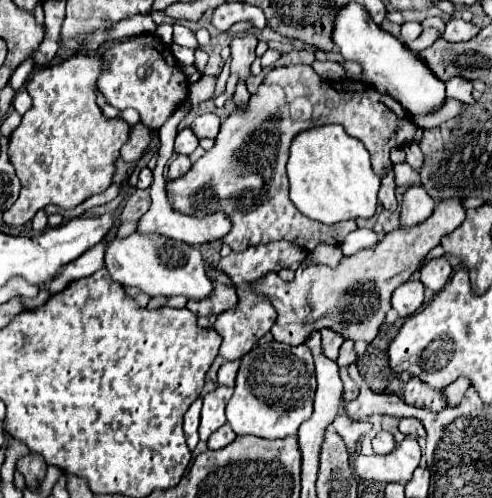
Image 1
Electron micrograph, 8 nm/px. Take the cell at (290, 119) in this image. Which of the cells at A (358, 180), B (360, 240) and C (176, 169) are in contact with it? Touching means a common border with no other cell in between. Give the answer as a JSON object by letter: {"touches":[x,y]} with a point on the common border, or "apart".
{"A":{"touches":[289,182]},"B":{"touches":[346,235]},"C":{"touches":[182,175]}}

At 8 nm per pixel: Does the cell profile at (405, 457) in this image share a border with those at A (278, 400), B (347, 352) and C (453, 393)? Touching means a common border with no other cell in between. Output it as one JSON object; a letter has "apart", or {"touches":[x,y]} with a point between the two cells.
{"A":"apart","B":"apart","C":"apart"}

